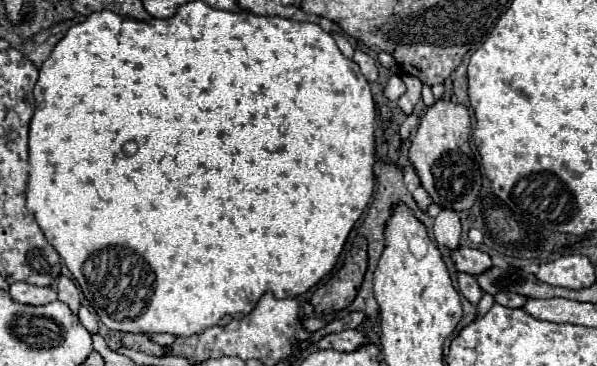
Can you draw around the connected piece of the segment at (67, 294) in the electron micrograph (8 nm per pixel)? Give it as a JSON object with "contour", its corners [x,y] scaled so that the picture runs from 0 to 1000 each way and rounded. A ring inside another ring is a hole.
{"contour":[[[102,751],[99,757],[99,790],[95,790],[95,801],[99,801],[99,822],[106,822],[109,833],[116,833],[119,850],[129,855],[129,844],[132,844],[132,795],[129,795],[129,779],[122,773],[122,762]]]}

